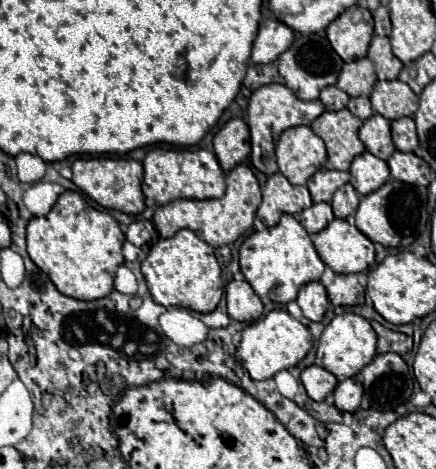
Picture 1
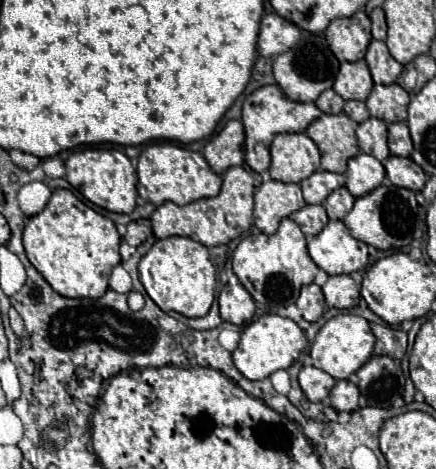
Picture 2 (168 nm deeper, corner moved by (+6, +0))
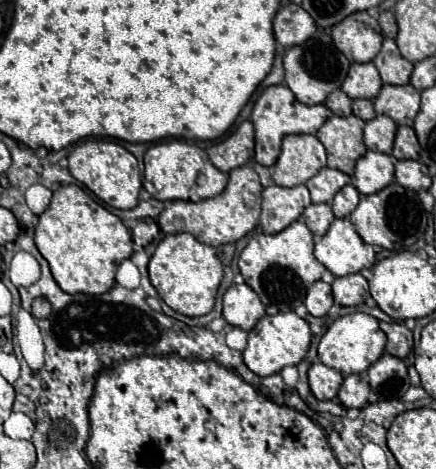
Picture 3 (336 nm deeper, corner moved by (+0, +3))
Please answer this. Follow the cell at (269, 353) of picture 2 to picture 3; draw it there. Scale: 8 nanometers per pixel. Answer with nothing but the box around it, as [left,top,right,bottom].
[243,311,311,377]

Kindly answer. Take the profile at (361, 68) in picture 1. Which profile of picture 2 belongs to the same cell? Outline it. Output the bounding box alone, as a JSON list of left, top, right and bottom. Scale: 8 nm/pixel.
[333,60,373,100]

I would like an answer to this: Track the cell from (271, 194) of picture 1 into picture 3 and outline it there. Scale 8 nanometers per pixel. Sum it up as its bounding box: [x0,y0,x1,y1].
[261,185,311,233]

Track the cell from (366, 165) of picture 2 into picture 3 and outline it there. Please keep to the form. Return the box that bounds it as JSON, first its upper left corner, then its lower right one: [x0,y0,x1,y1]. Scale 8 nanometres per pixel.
[353,151,393,195]

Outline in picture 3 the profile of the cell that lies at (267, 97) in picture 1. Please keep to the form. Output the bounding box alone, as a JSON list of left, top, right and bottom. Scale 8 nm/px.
[251,85,333,167]

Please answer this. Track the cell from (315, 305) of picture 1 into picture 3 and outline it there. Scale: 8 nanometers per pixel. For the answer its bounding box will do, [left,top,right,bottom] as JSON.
[305,281,333,317]

